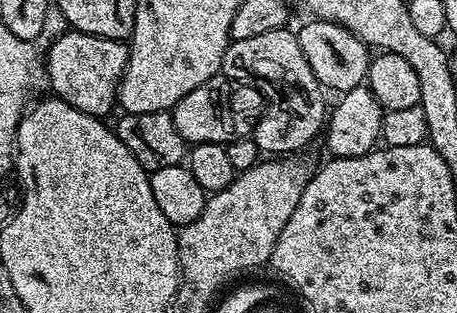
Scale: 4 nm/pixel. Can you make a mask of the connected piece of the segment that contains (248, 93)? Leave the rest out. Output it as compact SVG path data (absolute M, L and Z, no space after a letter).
M225 76L209 78L200 88L192 88L184 100L180 100L172 111L176 132L183 142L193 144L229 144L237 138L248 138L254 133L254 125L264 110L264 99L258 91L243 82L233 82Z

